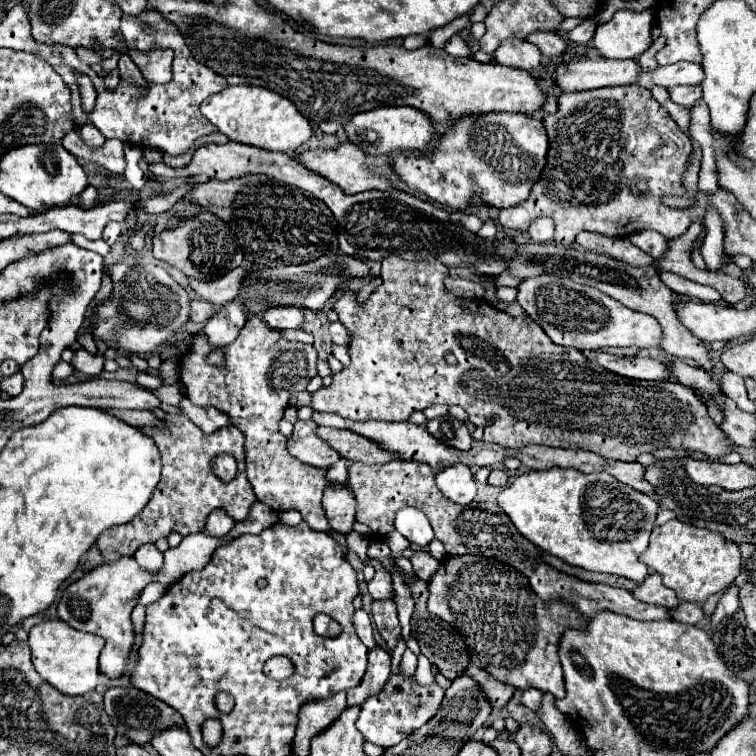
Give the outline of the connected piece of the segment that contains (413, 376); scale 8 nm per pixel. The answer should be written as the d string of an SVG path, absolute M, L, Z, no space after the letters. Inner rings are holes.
M389 256L381 266L383 284L369 296L363 308L357 306L351 290L341 292L333 310L353 332L349 344L351 366L333 374L331 388L323 386L313 394L311 408L353 422L407 422L415 410L425 410L431 404L457 404L469 414L469 422L485 428L485 442L503 448L545 444L589 450L623 462L635 462L639 454L663 448L693 450L711 458L723 458L733 452L733 442L711 420L705 404L701 404L691 388L673 380L631 380L607 372L583 352L553 344L539 324L527 324L523 316L513 318L485 300L459 300L451 296L443 290L447 276L449 270L443 264L435 264L435 260L407 262L399 260L399 256ZM445 352L453 352L457 364L447 364L443 358Z

